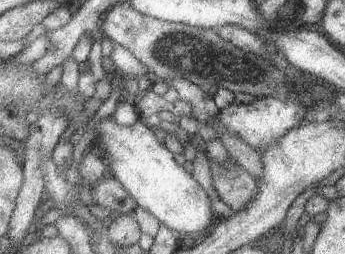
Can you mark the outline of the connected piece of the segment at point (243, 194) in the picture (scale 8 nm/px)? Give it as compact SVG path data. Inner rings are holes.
M211 160L211 173L214 187L224 202L234 213L246 209L246 205L258 193L257 179L246 173L236 162L232 165L218 165Z

